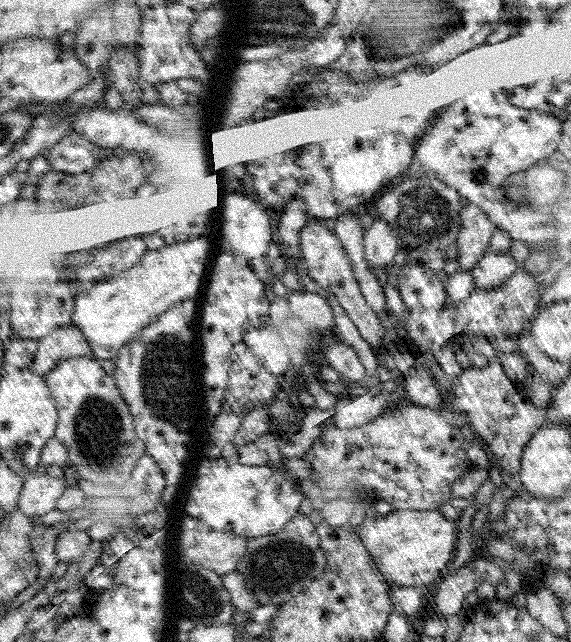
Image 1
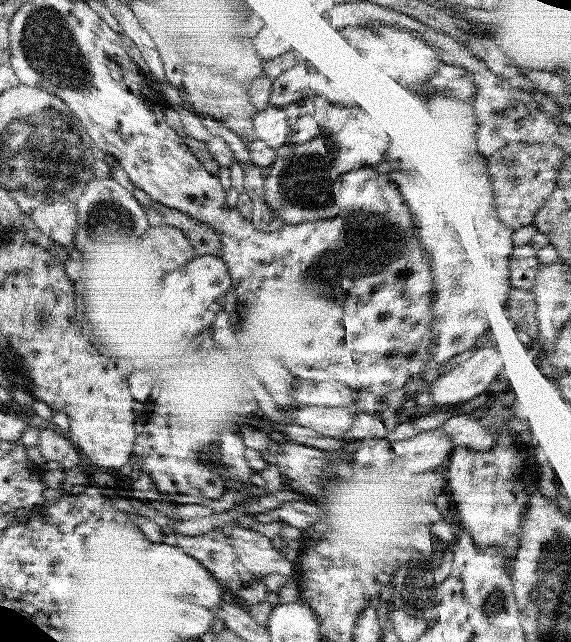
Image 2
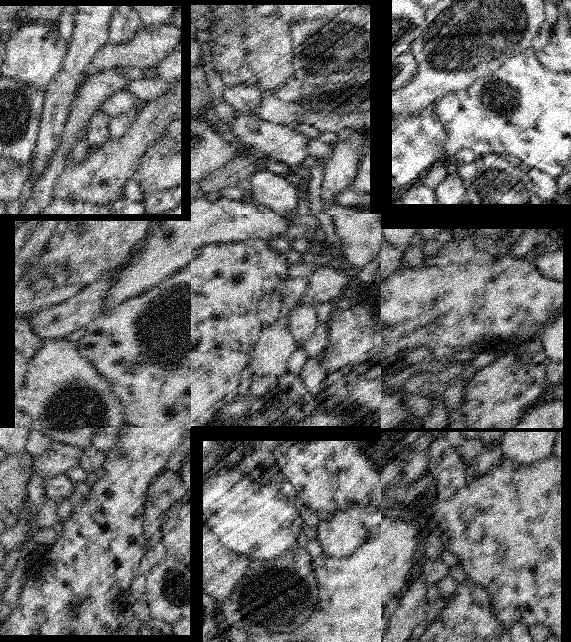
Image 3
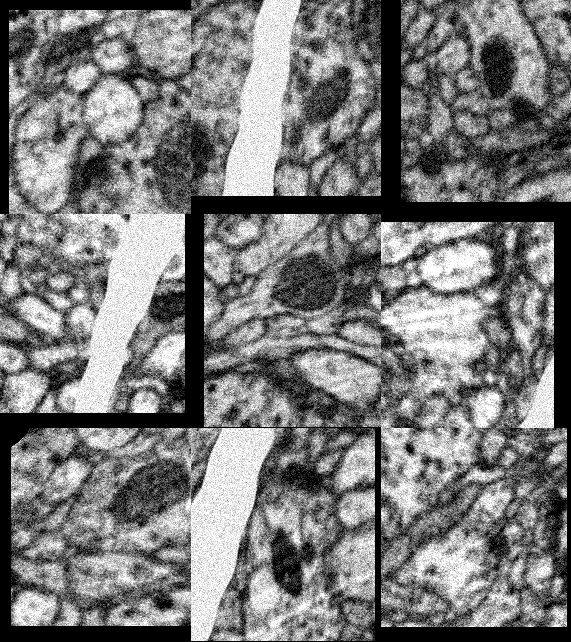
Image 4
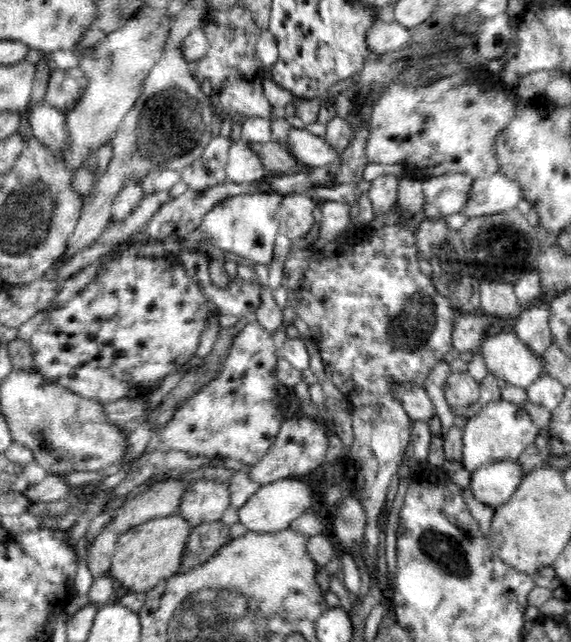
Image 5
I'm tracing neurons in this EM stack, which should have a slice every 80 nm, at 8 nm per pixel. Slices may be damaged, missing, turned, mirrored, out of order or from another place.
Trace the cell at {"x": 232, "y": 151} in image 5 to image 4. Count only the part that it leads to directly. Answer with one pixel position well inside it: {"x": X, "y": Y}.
{"x": 360, "y": 334}

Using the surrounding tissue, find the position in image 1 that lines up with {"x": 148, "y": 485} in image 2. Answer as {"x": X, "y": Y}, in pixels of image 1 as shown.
{"x": 452, "y": 485}

